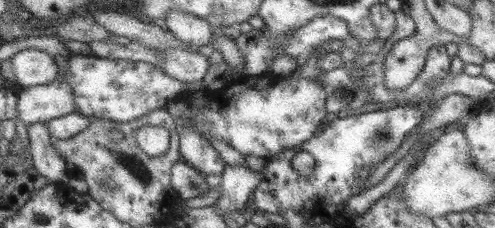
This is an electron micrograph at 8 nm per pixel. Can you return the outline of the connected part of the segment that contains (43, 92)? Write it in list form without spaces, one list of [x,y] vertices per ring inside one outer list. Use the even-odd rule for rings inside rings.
[[[57,55],[55,61],[60,78],[48,84],[27,87],[19,93],[17,117],[26,125],[34,122],[47,123],[76,111],[74,92],[68,82],[69,59]]]

